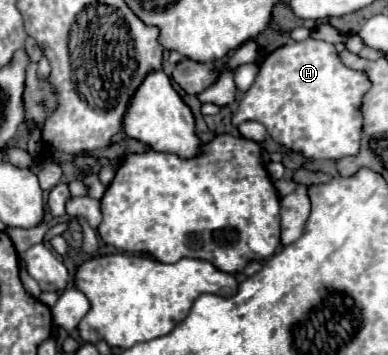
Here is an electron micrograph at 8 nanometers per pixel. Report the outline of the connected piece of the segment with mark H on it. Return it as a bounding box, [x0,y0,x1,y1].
[233,37,371,161]

